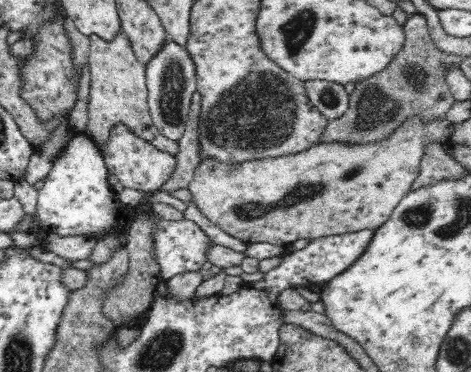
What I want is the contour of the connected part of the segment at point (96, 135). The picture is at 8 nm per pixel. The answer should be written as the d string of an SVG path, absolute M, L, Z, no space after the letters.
M119 33L111 43L91 35L89 51L90 90L88 98L88 119L86 134L99 151L105 150L117 126L125 126L147 142L153 142L158 135L153 124L148 104L148 91L145 79L145 65L134 54L129 38Z

